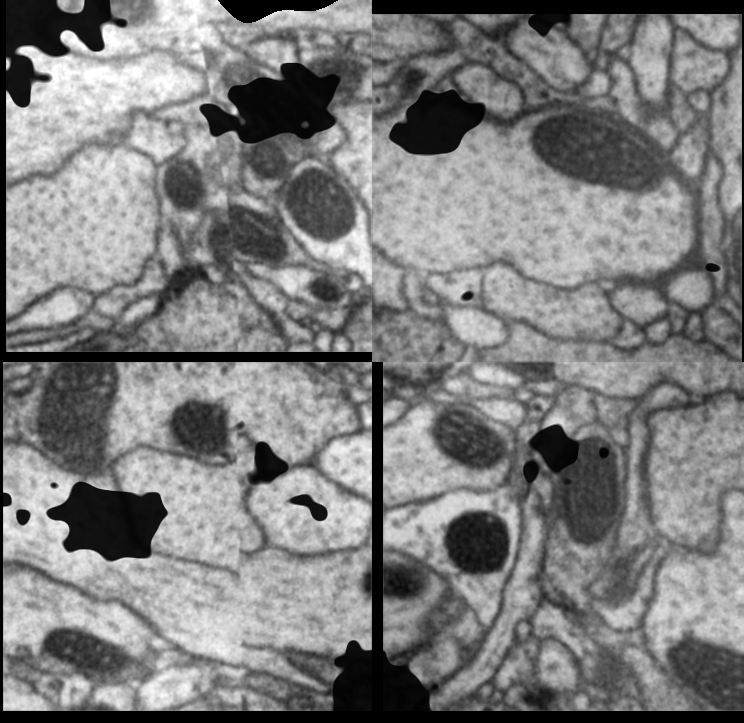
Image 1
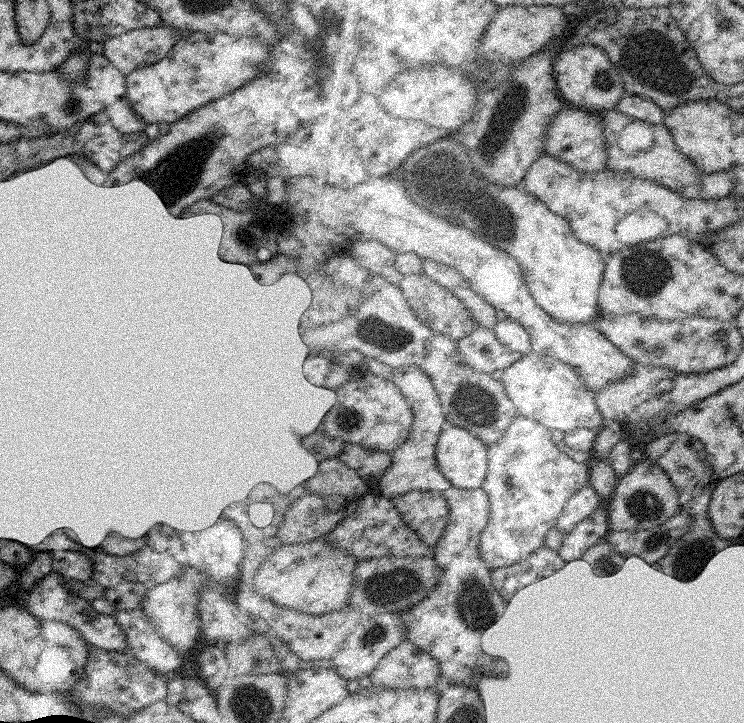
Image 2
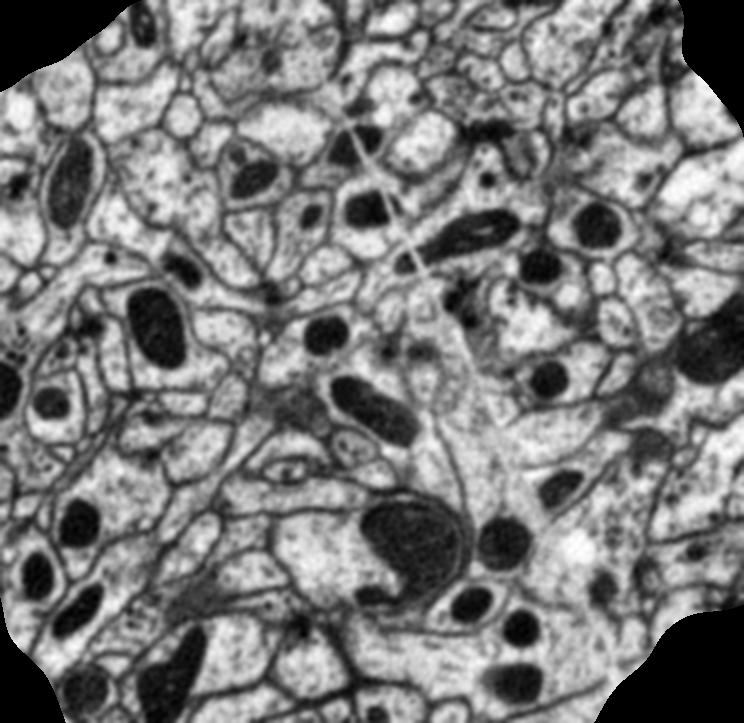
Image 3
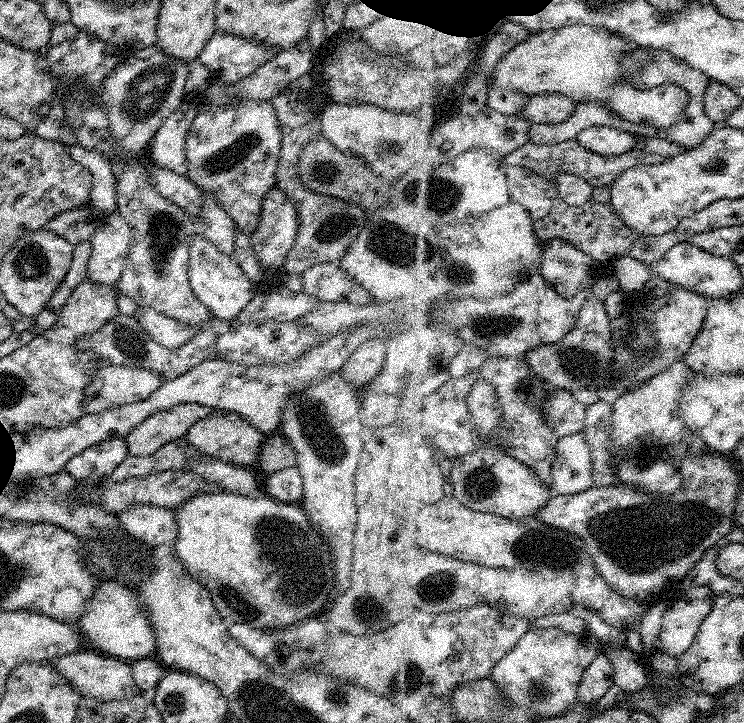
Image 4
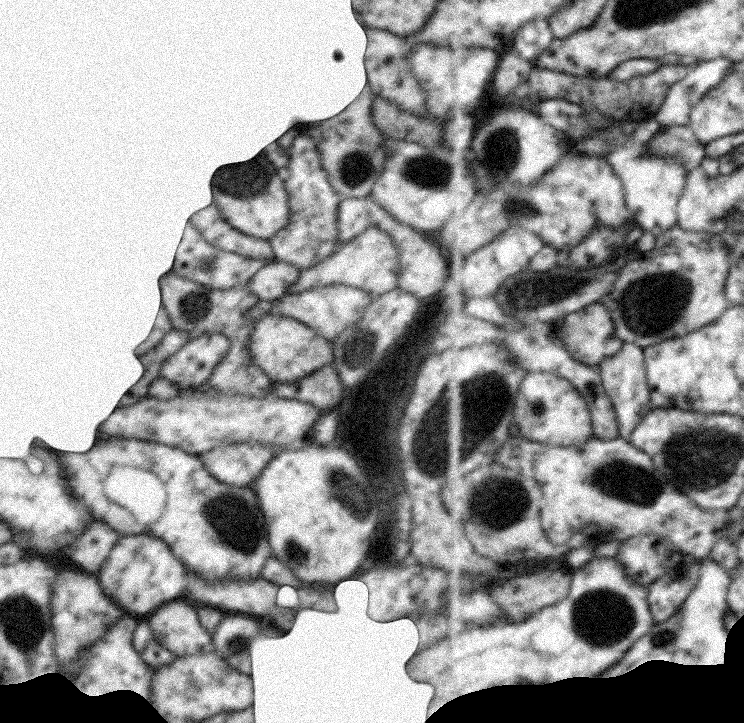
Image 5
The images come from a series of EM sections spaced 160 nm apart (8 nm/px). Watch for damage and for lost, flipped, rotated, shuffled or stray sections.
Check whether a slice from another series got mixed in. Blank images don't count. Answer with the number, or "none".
1

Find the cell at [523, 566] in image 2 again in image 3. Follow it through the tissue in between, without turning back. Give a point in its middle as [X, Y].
[7, 340]

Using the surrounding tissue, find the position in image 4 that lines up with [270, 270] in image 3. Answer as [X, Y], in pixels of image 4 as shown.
[285, 257]

